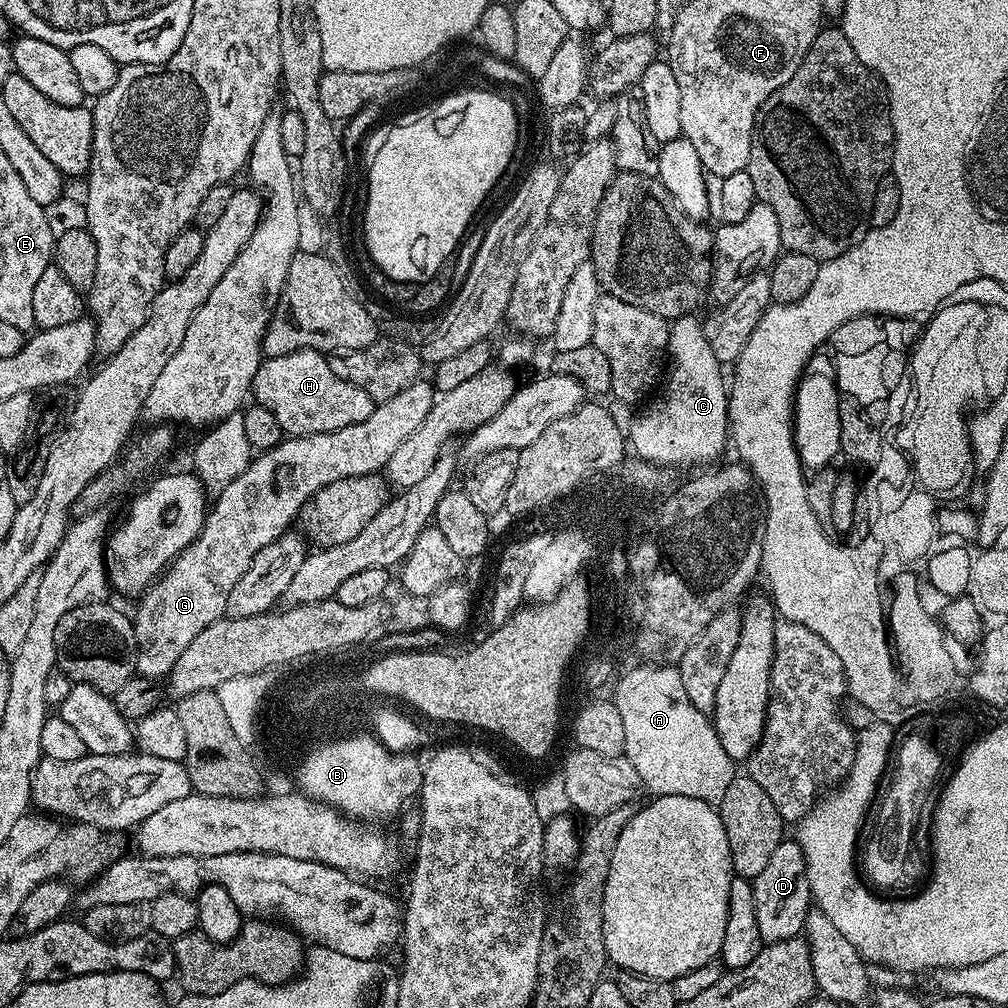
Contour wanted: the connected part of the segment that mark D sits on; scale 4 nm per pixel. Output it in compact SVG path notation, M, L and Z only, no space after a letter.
M785 838L780 841L774 854L770 854L770 862L766 862L762 874L752 880L752 889L754 911L758 917L758 934L762 934L765 945L777 944L803 933L806 914L813 907L814 901L808 881L806 858L795 839Z

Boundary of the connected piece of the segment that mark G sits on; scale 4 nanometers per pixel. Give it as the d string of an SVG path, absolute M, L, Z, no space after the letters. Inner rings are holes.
M417 378L413 384L406 386L406 390L402 390L402 394L394 394L394 398L390 398L386 402L376 404L372 409L370 418L366 418L362 422L354 422L354 426L342 426L342 430L334 430L333 432L323 432L322 434L314 434L313 436L288 436L281 439L279 444L273 448L261 451L259 455L253 459L246 470L242 470L242 474L238 474L238 478L234 478L234 482L230 482L225 488L219 489L216 505L207 509L204 517L204 525L198 534L198 538L190 546L186 546L186 550L182 550L182 554L176 557L171 564L164 570L163 576L139 597L136 608L136 616L134 615L134 623L132 629L136 635L136 670L141 676L149 678L164 678L174 666L174 662L178 662L182 650L186 650L186 646L190 646L190 642L194 642L194 638L198 634L202 634L202 630L206 630L206 626L210 626L210 622L221 619L226 610L226 598L230 595L230 590L234 586L234 582L238 582L238 578L242 578L242 574L246 574L250 562L254 558L254 554L258 554L258 550L262 550L262 546L270 546L270 542L274 542L283 532L289 531L291 520L295 521L299 517L300 512L304 508L307 500L311 500L315 496L319 488L330 486L334 482L338 482L342 478L354 478L355 476L368 476L377 473L379 470L387 469L388 460L394 454L394 450L398 450L398 446L402 446L402 442L406 442L406 438L410 438L410 434L414 434L414 430L418 430L418 425L422 423L422 418L426 418L426 414L430 414L430 406L437 398L433 385L427 379Z

